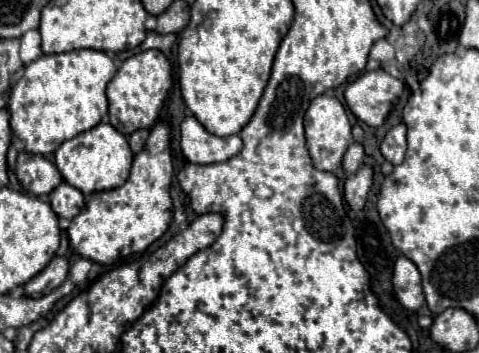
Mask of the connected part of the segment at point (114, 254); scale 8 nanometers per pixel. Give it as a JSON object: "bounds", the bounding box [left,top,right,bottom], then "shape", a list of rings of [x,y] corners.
{"bounds":[66,122,174,266],"shape":[[[160,122],[150,132],[144,150],[134,156],[128,180],[120,188],[108,192],[94,192],[84,198],[84,208],[78,216],[72,218],[66,230],[70,250],[90,262],[104,266],[122,262],[134,254],[142,254],[168,230],[168,224],[172,220],[172,176],[174,168],[170,156],[170,126]]]}

